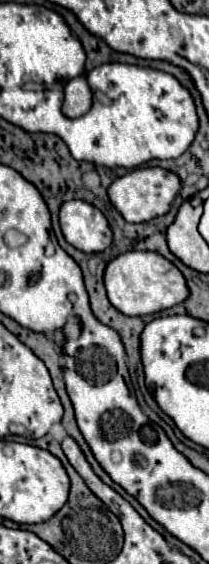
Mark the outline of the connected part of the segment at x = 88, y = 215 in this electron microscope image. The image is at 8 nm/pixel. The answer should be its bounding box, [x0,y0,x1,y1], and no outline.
[60,199,112,253]

